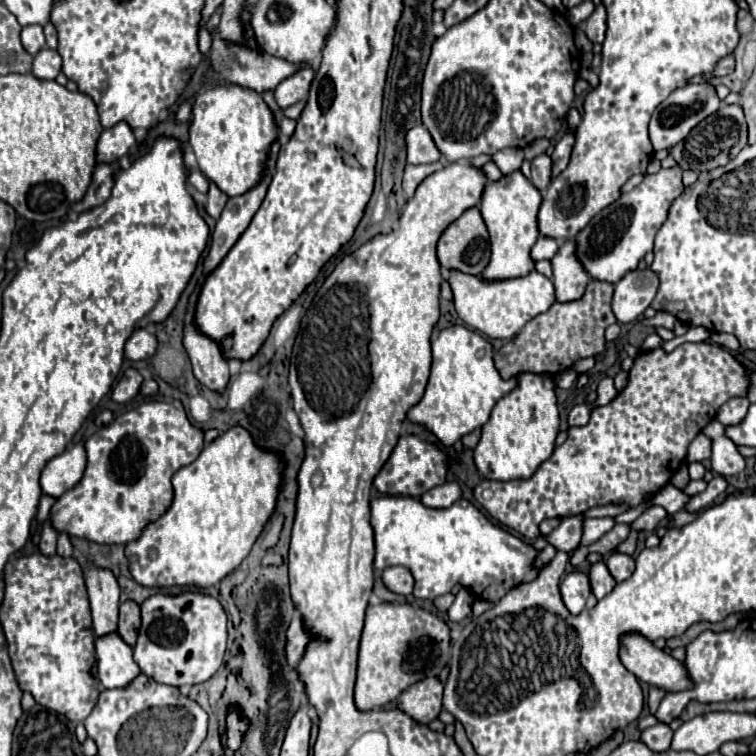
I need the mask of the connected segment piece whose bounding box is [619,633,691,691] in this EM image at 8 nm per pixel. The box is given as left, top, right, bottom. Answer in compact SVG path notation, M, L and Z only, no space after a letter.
M629 633L621 639L619 655L623 665L647 685L665 691L691 689L691 679L687 679L687 669L683 667L683 663L657 649L651 641L637 633Z

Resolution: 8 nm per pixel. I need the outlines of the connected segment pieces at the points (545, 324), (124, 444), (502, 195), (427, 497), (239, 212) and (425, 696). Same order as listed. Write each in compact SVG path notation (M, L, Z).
M589 281L581 299L571 303L553 303L553 307L531 319L509 343L505 343L495 355L495 367L503 379L511 379L519 373L549 373L555 377L573 367L583 357L595 357L605 349L605 329L617 323L611 311L613 285L601 281Z
M147 401L137 409L119 415L113 423L99 429L85 441L87 467L83 471L81 481L65 495L61 495L53 505L51 509L53 527L69 535L87 537L95 543L113 545L113 543L135 541L141 535L143 527L149 521L155 521L171 505L173 501L171 475L177 469L193 463L203 447L205 447L203 431L189 423L181 401L171 401L171 403Z
M521 171L505 175L497 183L487 183L479 211L489 229L491 263L481 273L483 281L503 281L513 277L523 277L533 271L535 263L531 259L531 247L539 237L539 227L537 227L539 205L541 205L541 193Z
M443 483L439 487L433 487L431 491L427 491L421 501L427 507L433 509L443 509L443 507L451 507L457 499L461 497L461 487L457 483Z
M275 143L273 149L271 149L271 159L267 163L267 173L261 179L261 183L257 187L253 187L251 191L247 191L245 195L231 197L227 201L227 205L225 205L217 225L215 225L213 237L211 237L211 249L209 249L209 255L205 259L205 275L211 273L223 261L223 257L229 253L229 249L235 245L235 241L241 237L241 233L251 223L255 211L259 209L259 205L261 205L261 201L267 193L271 173L273 173L273 167L275 167L277 151L279 151L279 143Z
M429 677L403 691L401 697L397 699L397 709L413 717L419 725L429 725L441 713L441 699L443 699L441 681Z

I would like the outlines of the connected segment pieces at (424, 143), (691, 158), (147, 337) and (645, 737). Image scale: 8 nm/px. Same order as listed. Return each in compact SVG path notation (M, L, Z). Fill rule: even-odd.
M415 125L407 131L405 145L407 145L407 163L423 165L441 159L439 149L435 147L429 131L423 125Z
M721 105L717 113L703 119L683 143L671 149L671 157L677 161L681 169L693 169L701 173L701 171L713 171L715 167L727 165L729 159L735 157L745 145L747 145L747 123L741 105Z
M137 329L125 343L125 357L131 361L149 359L157 349L157 339L145 329Z
M657 723L657 725L653 725L641 733L641 741L651 751L667 751L671 745L671 737L673 737L671 727L663 725L663 723Z

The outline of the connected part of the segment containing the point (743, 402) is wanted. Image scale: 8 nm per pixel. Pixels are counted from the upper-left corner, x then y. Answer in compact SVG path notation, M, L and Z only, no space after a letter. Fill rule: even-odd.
M735 397L735 399L729 399L727 403L723 403L723 407L719 407L717 419L723 425L737 425L747 415L747 409L749 409L749 399L747 397Z

